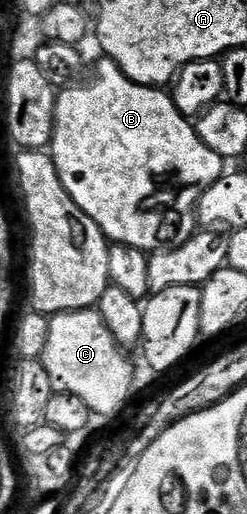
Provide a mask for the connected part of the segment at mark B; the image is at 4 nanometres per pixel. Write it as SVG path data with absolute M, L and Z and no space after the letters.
M102 60L102 63L94 70L94 79L91 82L79 81L77 84L70 84L57 95L54 108L54 134L51 136L48 153L54 159L56 172L72 200L85 214L92 216L96 224L105 232L111 243L120 246L131 246L140 248L147 252L153 252L163 248L173 248L187 242L196 233L196 211L198 209L198 194L214 183L224 173L224 159L204 140L200 140L195 123L185 114L181 114L176 108L173 97L165 89L153 86L141 86L132 79L115 62Z

